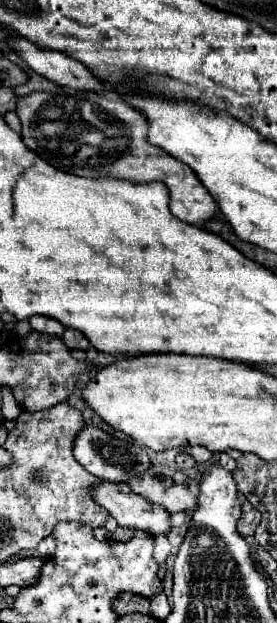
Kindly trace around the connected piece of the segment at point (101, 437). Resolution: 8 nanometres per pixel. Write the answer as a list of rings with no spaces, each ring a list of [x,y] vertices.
[[[85,424],[77,432],[73,442],[73,456],[89,474],[107,482],[129,482],[131,478],[135,478],[135,474],[143,474],[143,470],[151,466],[147,450],[141,444],[135,444],[133,438],[115,436],[93,424]]]

